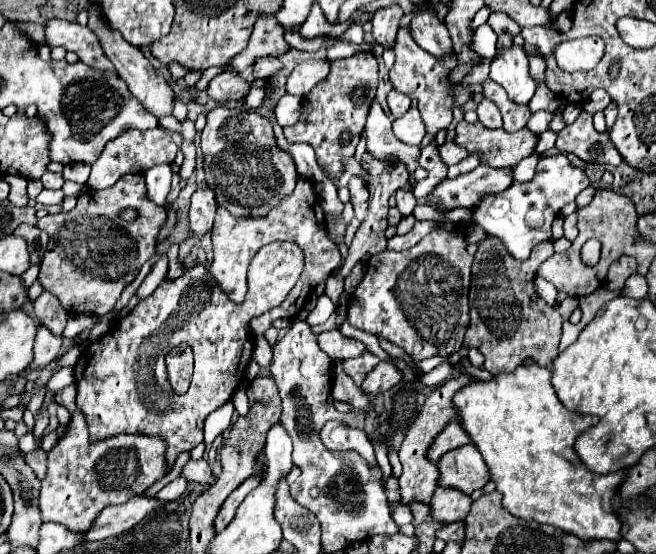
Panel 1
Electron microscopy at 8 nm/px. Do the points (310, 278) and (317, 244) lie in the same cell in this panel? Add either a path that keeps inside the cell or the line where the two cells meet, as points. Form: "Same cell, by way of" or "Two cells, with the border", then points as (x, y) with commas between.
Same cell, by way of (316, 261)

